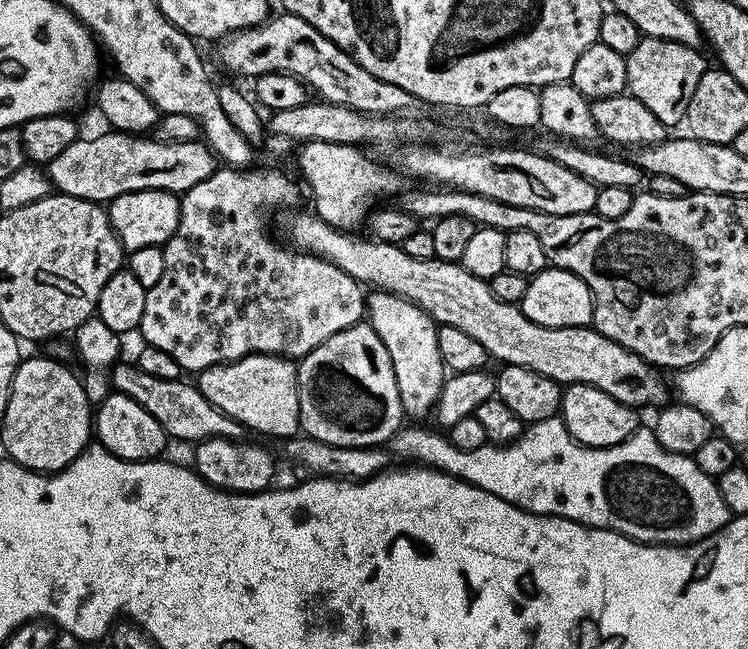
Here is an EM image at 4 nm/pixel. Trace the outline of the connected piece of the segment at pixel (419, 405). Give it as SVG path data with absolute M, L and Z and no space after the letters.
M379 290L367 293L366 320L371 324L374 334L382 338L382 346L386 346L386 354L390 354L405 417L424 416L427 412L429 415L435 409L438 394L446 379L442 354L438 354L436 321L414 302Z

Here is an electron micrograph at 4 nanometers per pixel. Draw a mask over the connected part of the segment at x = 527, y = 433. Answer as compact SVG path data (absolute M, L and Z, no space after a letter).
M553 418L543 420L537 424L527 425L524 431L520 433L520 436L512 441L511 444L498 445L489 442L478 450L466 450L465 452L460 452L458 446L450 443L447 435L441 434L439 431L436 432L431 432L428 428L412 428L409 430L408 456L412 459L409 461L415 462L417 465L425 468L435 469L438 472L447 472L450 476L456 476L459 480L465 480L467 484L478 486L482 490L486 490L490 494L494 494L498 498L502 498L506 502L518 506L522 510L533 512L536 516L561 516L579 524L588 524L591 528L609 528L615 532L621 532L622 535L630 537L631 540L638 540L642 544L679 544L681 546L698 542L702 538L714 534L719 528L725 528L730 519L728 507L726 506L726 502L722 502L722 494L718 490L716 480L713 477L702 474L702 470L698 470L693 457L679 456L673 452L667 452L658 442L656 433L651 427L641 426L637 428L635 434L630 438L626 438L621 444L615 444L609 448L588 448L585 444L576 443L576 440L566 430L563 420Z

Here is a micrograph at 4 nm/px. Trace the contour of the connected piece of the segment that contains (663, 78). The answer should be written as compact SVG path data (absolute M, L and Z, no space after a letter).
M645 36L626 57L627 91L638 98L642 106L647 106L650 114L654 114L654 118L658 118L665 129L672 130L679 120L681 123L688 115L690 98L694 98L694 89L706 70L702 53L703 51L682 46L678 42Z

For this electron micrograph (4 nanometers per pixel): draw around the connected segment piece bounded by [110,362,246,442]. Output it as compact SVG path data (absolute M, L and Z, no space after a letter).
M120 362L111 369L110 384L113 389L126 398L134 398L142 410L154 414L156 421L169 437L176 440L192 440L199 442L208 440L212 436L225 436L228 440L244 440L245 428L234 418L222 414L201 394L195 383L187 384L184 380L167 380L164 376L155 376L144 368L135 368L132 364Z

